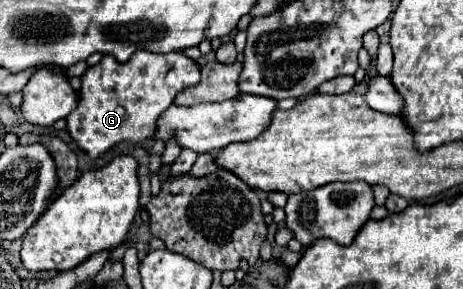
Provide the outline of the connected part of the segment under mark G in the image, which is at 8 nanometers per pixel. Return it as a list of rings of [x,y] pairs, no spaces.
[[[136,51],[126,63],[118,63],[112,55],[104,55],[100,63],[88,67],[82,75],[82,91],[78,107],[68,115],[68,131],[72,139],[92,157],[100,157],[116,143],[150,143],[156,121],[174,97],[200,81],[200,67],[182,51],[148,53]]]

